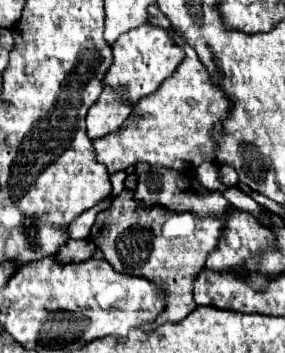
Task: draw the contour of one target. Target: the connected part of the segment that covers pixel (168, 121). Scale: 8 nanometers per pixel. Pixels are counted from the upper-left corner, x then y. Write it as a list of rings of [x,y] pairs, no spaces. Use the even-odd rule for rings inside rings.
[[[172,30],[170,36],[176,38],[178,46],[186,52],[184,62],[164,82],[164,86],[134,106],[130,118],[120,130],[94,140],[98,162],[106,164],[110,174],[116,170],[126,170],[138,160],[176,170],[194,170],[204,162],[214,162],[216,158],[212,126],[228,114],[228,98],[220,94],[220,86],[212,86],[212,82],[208,82],[208,70],[204,70],[204,64],[196,58],[196,50],[184,44],[184,40],[172,34]]]

